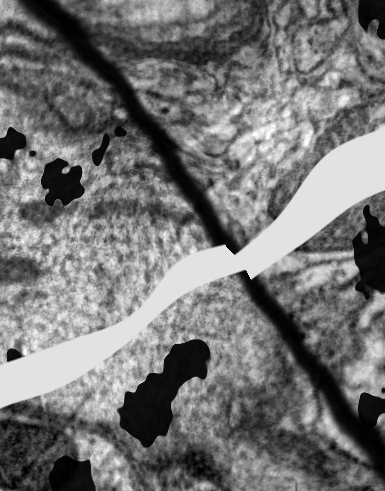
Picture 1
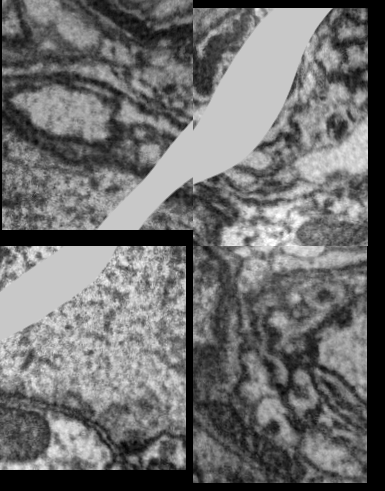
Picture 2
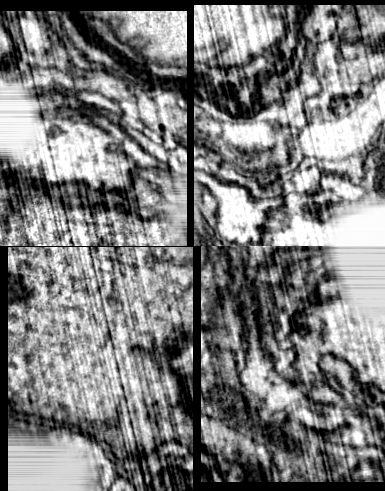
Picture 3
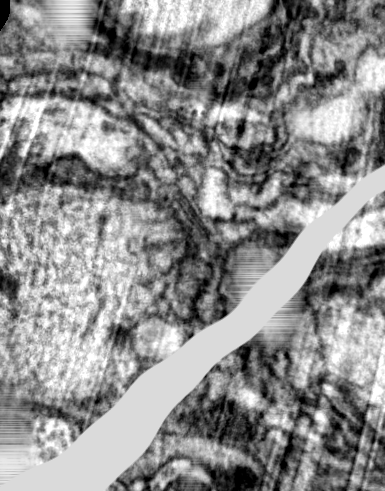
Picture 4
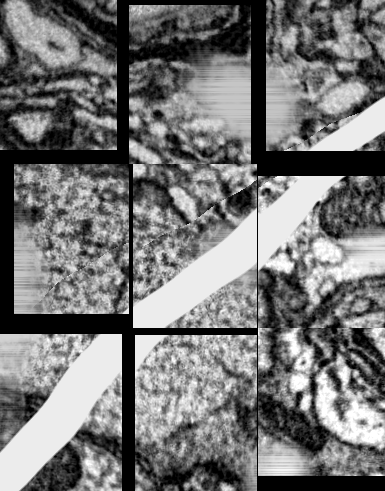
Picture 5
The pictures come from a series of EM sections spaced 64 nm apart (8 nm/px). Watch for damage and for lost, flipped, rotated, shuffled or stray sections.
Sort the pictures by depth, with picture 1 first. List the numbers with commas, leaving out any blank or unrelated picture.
1, 5, 2, 3, 4

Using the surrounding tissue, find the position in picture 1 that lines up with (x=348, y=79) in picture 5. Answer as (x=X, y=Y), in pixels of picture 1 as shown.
(x=341, y=85)

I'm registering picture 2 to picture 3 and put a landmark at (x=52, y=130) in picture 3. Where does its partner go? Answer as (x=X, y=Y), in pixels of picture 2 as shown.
(x=48, y=92)

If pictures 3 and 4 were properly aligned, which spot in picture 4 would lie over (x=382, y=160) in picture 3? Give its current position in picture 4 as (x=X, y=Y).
(x=373, y=145)

